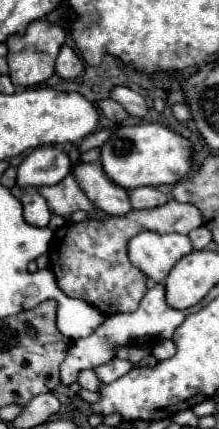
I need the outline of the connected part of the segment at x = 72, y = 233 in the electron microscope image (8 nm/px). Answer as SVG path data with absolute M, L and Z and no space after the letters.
M169 199L165 205L153 209L131 209L123 217L109 215L105 219L87 219L83 223L65 223L55 231L49 247L49 269L55 273L57 285L69 297L83 299L95 305L103 315L109 313L131 313L139 307L147 287L145 275L131 267L127 257L127 241L145 231L145 225L163 225L163 233L183 233L187 235L203 223L201 211L191 203L179 203Z

